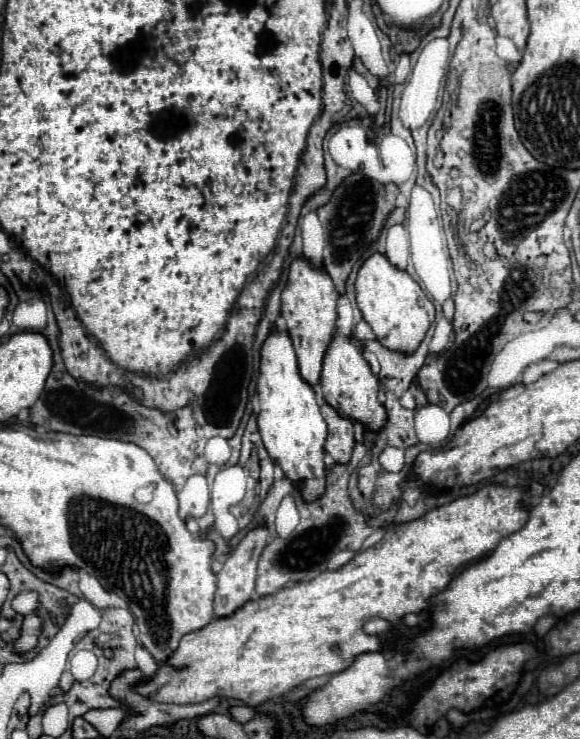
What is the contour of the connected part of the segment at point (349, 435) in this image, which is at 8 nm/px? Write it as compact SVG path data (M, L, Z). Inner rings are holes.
M329 403L321 405L321 413L327 423L327 441L325 449L335 459L335 463L347 463L351 459L353 451L353 421L349 417L341 417L337 409L333 409Z

